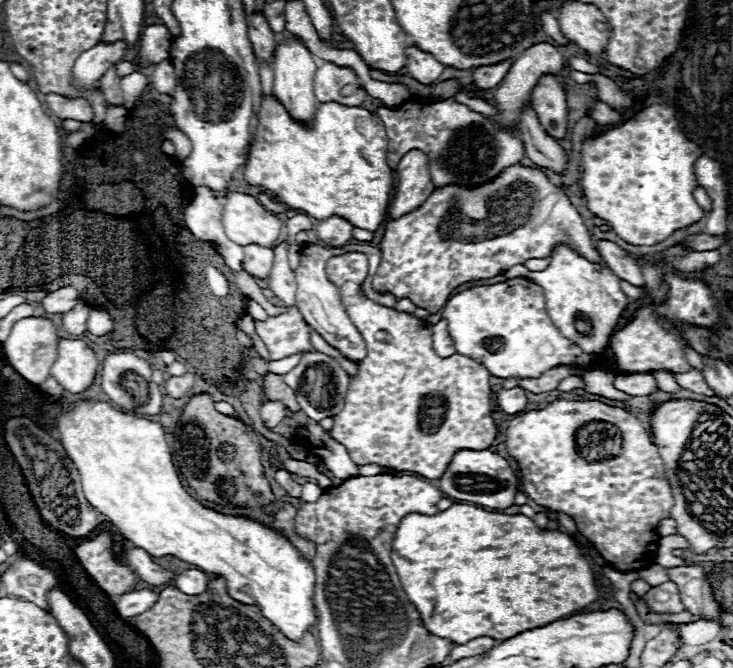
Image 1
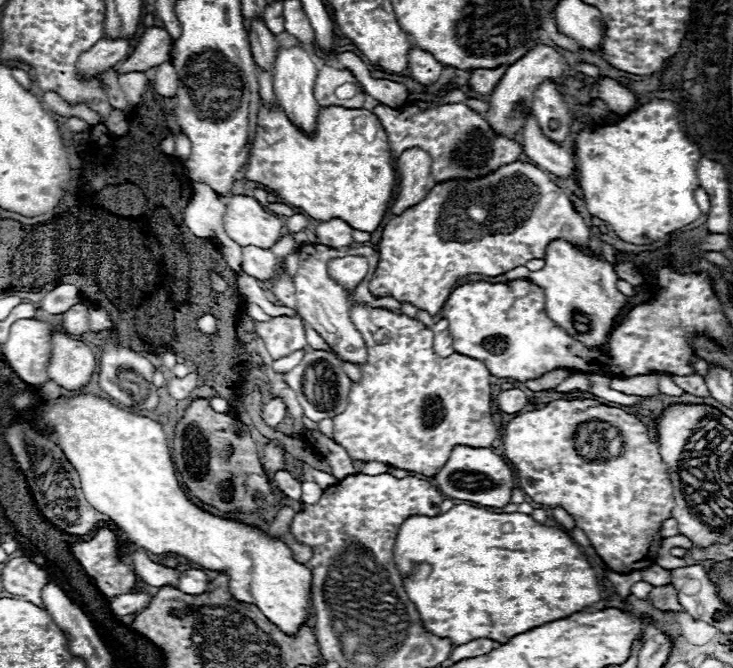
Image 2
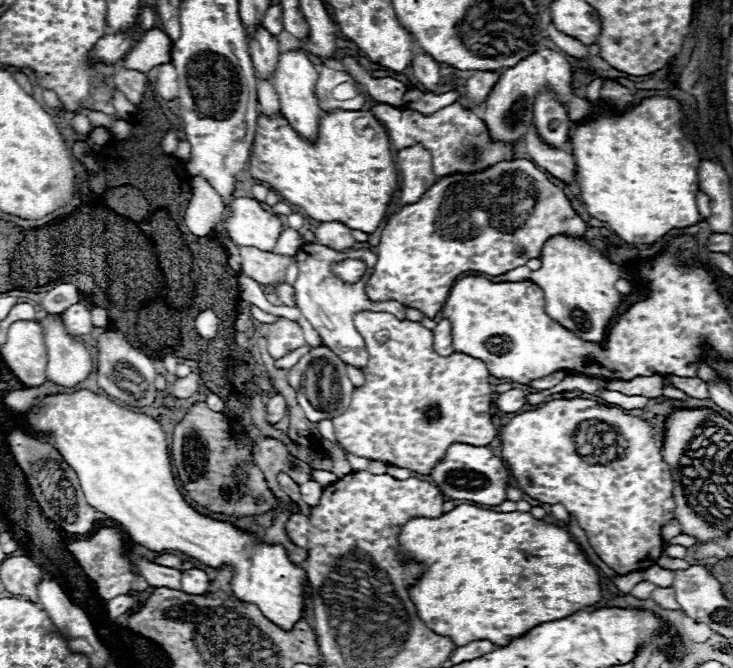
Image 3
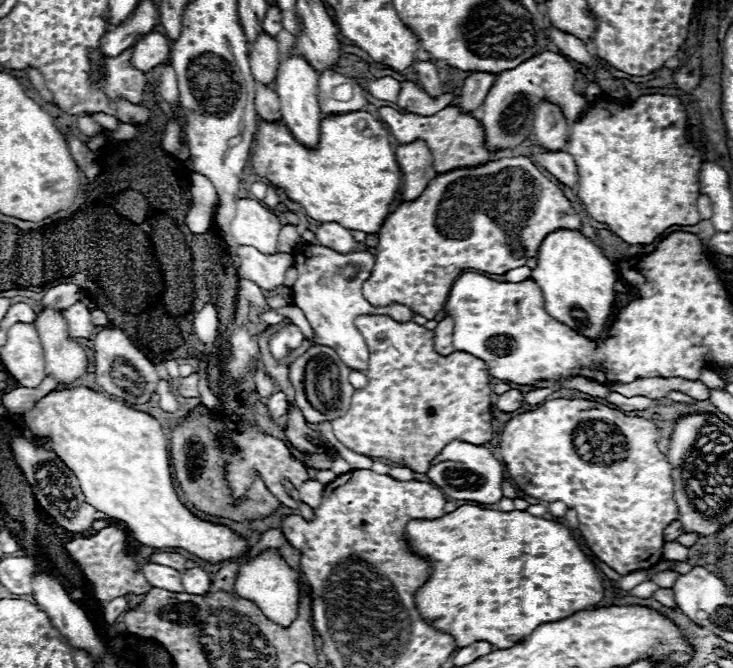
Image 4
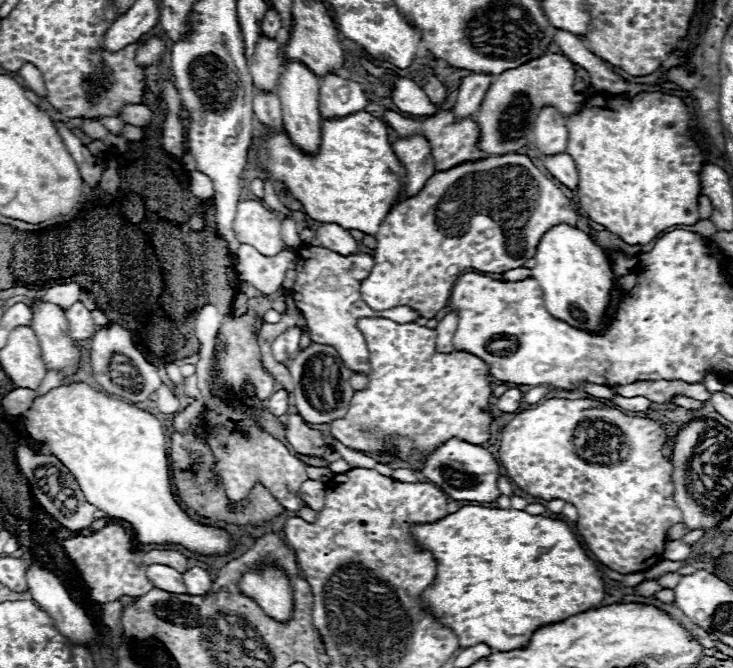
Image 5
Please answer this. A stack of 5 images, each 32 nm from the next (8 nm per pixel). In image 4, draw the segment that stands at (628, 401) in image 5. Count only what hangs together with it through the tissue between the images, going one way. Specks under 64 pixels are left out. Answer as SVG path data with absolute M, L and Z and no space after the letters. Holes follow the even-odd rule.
M610 392L610 394L606 396L606 400L612 402L612 404L616 404L616 406L622 408L622 410L646 410L646 408L648 408L648 398L646 398L646 396L626 398L626 396L618 394L618 392Z

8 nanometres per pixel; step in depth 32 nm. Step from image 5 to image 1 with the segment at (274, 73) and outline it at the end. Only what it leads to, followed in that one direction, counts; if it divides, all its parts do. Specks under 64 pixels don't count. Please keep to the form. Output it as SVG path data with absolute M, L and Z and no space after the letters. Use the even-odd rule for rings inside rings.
M254 12L246 18L248 22L248 36L254 48L254 54L258 60L272 60L274 48L276 48L276 32L268 26L268 20L264 12Z

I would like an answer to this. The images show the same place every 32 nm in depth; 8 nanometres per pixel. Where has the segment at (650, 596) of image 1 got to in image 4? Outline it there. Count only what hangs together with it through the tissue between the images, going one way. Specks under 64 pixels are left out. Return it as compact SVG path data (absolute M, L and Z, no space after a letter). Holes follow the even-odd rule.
M658 588L658 590L652 594L652 598L658 600L662 606L676 608L676 600L674 600L674 590L672 590L672 588Z

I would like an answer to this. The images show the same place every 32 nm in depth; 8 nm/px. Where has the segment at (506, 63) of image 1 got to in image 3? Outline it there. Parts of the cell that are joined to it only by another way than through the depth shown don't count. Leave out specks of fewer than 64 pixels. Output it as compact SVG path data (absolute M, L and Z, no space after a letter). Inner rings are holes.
M476 70L468 82L466 82L466 92L464 92L464 100L468 102L466 106L470 106L470 102L484 102L484 98L488 96L488 92L494 88L496 80L500 78L500 72L488 72L488 70Z

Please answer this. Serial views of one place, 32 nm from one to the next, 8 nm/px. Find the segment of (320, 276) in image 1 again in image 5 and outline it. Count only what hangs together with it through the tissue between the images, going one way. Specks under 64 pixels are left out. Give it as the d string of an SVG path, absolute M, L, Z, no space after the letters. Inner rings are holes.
M310 248L312 258L302 258L298 262L298 278L292 288L292 298L296 306L302 310L308 328L310 328L310 338L312 342L318 344L332 344L344 364L360 374L370 372L368 364L368 350L362 332L356 328L358 318L370 318L370 316L398 316L398 322L412 322L418 318L418 312L414 312L408 306L396 306L384 312L376 312L364 304L362 294L360 294L360 282L372 272L374 258L370 254L350 254L342 256L338 252L332 252L328 248Z

